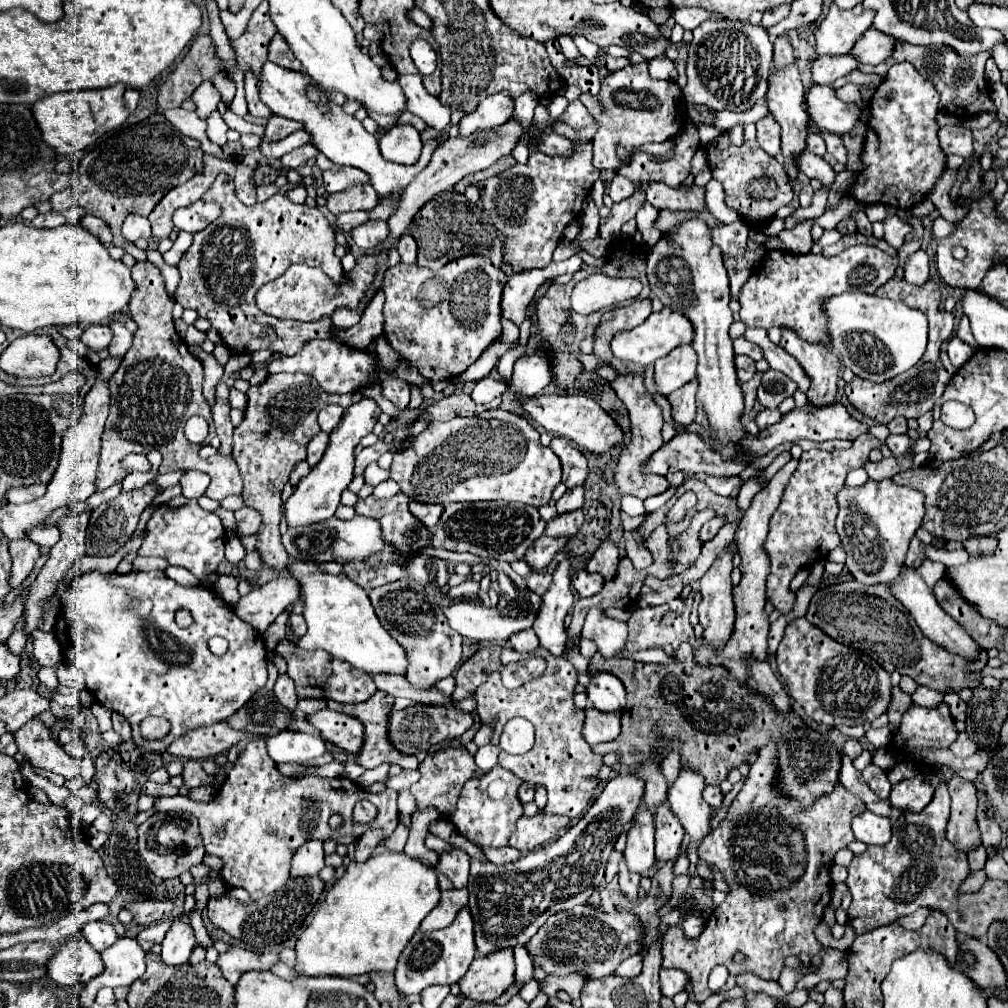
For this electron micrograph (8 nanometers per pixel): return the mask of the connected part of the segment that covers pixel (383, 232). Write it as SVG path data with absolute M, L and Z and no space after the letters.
M370 220L362 226L356 226L352 230L352 240L362 248L362 250L374 250L378 244L382 244L390 234L390 228L386 222Z

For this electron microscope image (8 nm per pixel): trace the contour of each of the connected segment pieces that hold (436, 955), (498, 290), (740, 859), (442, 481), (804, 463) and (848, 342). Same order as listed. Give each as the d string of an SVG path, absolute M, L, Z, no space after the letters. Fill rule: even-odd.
M464 906L454 922L446 928L434 930L434 932L416 932L410 940L410 944L402 950L402 956L398 960L396 968L396 986L404 994L420 994L426 986L432 984L454 984L458 982L470 962L474 960L476 944L474 944L474 920L470 914L470 908Z
M462 256L462 260L452 260L438 272L432 272L432 278L426 282L418 282L418 266L398 264L384 274L384 338L390 342L400 360L410 362L426 380L452 380L472 366L480 354L500 338L500 302L506 280L506 274L486 260L486 256Z
M768 740L768 744L760 748L754 760L750 762L750 774L742 790L734 798L732 806L728 808L726 818L698 846L698 856L714 864L724 874L724 880L728 884L726 898L708 916L704 932L698 938L688 938L680 930L680 926L668 926L664 932L662 968L686 970L692 978L692 992L698 1004L702 1004L708 996L712 996L712 990L708 988L708 974L718 964L726 966L730 972L730 978L724 986L724 990L730 990L738 986L736 976L742 972L752 972L762 980L778 980L788 956L814 958L814 956L822 956L828 950L824 944L818 942L814 932L824 918L824 910L830 906L832 886L834 886L830 870L834 866L834 854L840 848L846 848L850 842L854 842L850 822L854 816L860 816L866 810L866 806L860 798L850 794L844 786L836 784L834 792L822 794L808 808L802 808L798 800L780 792L778 788L780 772L778 770L780 770L778 742ZM736 952L744 952L748 960L744 964L734 964L732 956Z
M486 410L478 416L454 416L448 422L434 422L418 436L404 438L406 444L396 450L390 478L400 486L402 494L422 504L450 504L450 502L478 502L478 500L506 500L544 506L552 498L552 490L560 484L558 456L540 444L538 430L522 416L506 410Z
M864 434L852 442L850 452L844 452L844 450L802 452L798 468L790 476L788 486L782 494L780 506L770 520L770 532L766 538L766 552L772 562L772 572L768 576L768 598L780 614L790 614L794 608L796 594L790 590L790 580L794 578L796 570L810 568L820 558L824 560L828 552L840 544L840 536L836 532L836 514L838 514L836 494L844 486L844 478L846 478L844 472L850 472L852 468L862 466L868 460L870 450L880 446L882 442L878 438ZM842 454L848 454L848 456L842 456ZM828 458L830 458L830 464L826 462Z
M844 292L828 298L822 304L822 312L826 314L832 352L846 368L866 380L886 382L912 368L926 350L928 320L922 312L902 302L870 296L866 292Z

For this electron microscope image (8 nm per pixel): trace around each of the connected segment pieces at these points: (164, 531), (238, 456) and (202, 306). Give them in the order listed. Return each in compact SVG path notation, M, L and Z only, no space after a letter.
M178 496L156 508L148 522L148 536L138 550L138 556L160 556L172 566L190 570L196 578L218 568L224 558L224 526L214 512L206 512L196 500Z
M272 374L264 384L250 386L246 392L248 404L240 426L234 429L234 460L240 468L244 480L242 498L248 506L262 514L262 526L258 530L256 548L260 550L264 562L276 570L284 568L290 560L288 552L282 548L278 524L282 520L282 488L296 462L306 458L306 446L320 432L316 416L328 404L340 404L348 408L362 398L360 392L352 394L328 394L306 374Z
M220 174L202 200L220 204L222 214L202 232L194 234L192 246L180 260L178 270L182 278L176 290L176 302L210 320L234 354L272 350L292 356L302 348L304 340L335 338L336 327L330 318L314 322L284 320L274 318L256 306L256 292L276 276L282 276L292 264L316 266L328 274L334 284L340 284L344 276L340 258L334 256L334 228L319 208L288 202L284 192L290 188L292 184L286 184L266 202L244 206L236 198L232 176Z

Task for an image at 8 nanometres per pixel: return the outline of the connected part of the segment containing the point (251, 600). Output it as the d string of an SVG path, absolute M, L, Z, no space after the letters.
M276 578L252 590L248 596L242 596L238 604L234 604L234 610L242 616L242 620L254 624L254 628L264 634L274 618L298 598L300 584L296 578Z

